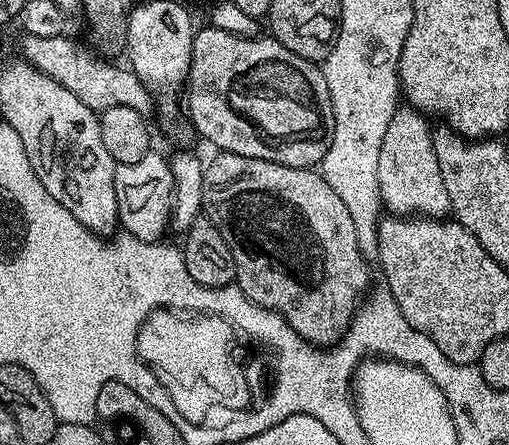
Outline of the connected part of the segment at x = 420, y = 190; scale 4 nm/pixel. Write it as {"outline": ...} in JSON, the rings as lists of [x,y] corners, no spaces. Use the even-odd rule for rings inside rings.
{"outline":[[[404,104],[396,109],[390,120],[390,128],[386,128],[382,152],[378,152],[378,188],[381,203],[387,209],[389,206],[393,215],[443,219],[451,211],[450,196],[446,196],[446,184],[442,184],[442,171],[438,169],[438,156],[434,156],[433,127],[428,126],[428,122],[429,119],[419,110]]]}

